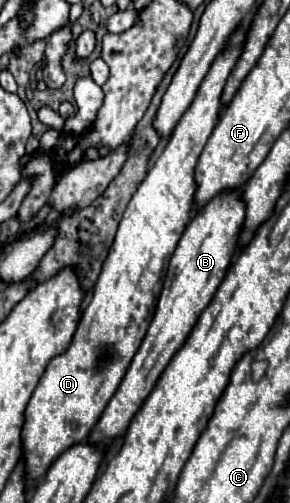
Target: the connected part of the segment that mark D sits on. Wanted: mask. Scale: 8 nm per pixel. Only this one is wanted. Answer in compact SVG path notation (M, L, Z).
M246 23L238 25L238 31L234 31L226 43L226 51L214 59L192 105L174 127L166 149L154 161L146 179L128 203L96 281L92 301L82 313L72 343L62 355L56 355L50 361L28 403L22 429L28 487L36 485L36 479L44 475L62 451L88 439L148 331L152 321L150 315L156 305L156 285L162 283L172 251L194 213L194 171L204 145L218 125L220 109L224 105L222 91L234 63L238 63L238 55L242 55L242 43L246 43Z

